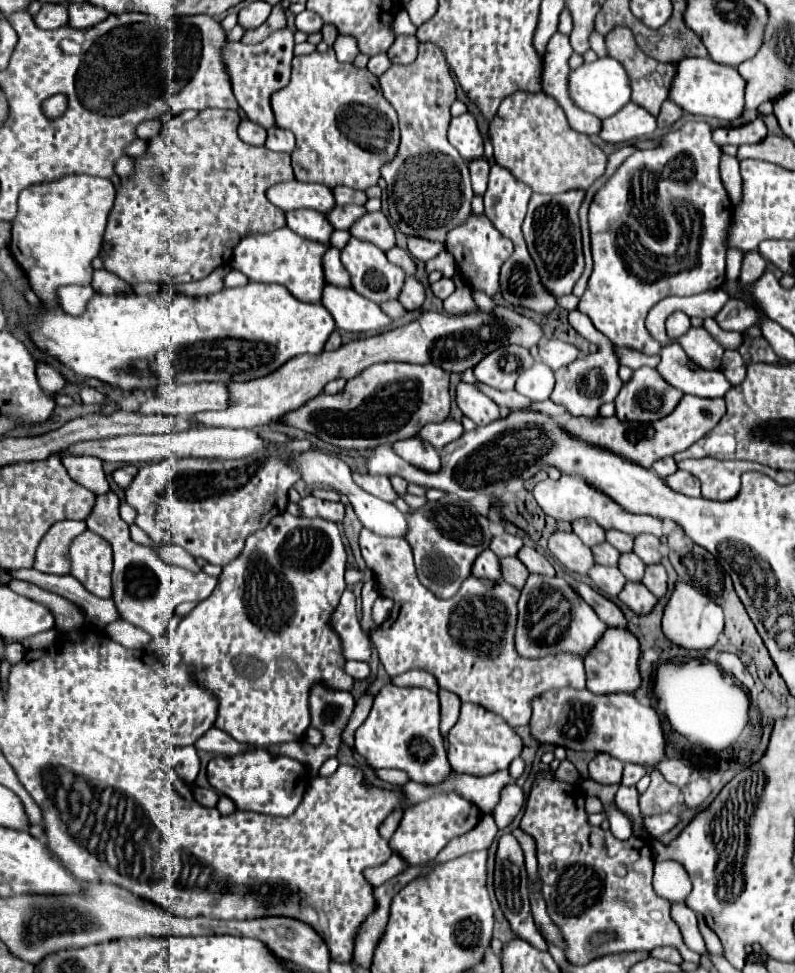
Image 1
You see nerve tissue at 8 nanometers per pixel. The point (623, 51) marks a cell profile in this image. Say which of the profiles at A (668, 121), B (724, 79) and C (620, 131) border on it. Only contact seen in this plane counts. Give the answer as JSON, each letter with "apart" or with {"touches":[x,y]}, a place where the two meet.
{"A":{"touches":[660,107]},"B":{"touches":[673,81]},"C":{"touches":[643,108]}}

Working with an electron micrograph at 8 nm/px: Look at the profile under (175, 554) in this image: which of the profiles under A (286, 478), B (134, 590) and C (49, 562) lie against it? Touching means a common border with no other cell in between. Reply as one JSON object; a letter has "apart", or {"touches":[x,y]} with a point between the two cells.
{"A":{"touches":[180,546]},"B":{"touches":[170,563]},"C":"apart"}

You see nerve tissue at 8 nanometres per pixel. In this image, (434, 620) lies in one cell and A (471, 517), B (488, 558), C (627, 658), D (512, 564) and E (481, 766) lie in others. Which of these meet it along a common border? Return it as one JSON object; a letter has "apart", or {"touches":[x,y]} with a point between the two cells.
{"A":{"touches":[425,585]},"B":{"touches":[485,578]},"C":{"touches":[584,672]},"D":{"touches":[511,584]},"E":{"touches":[490,711]}}

